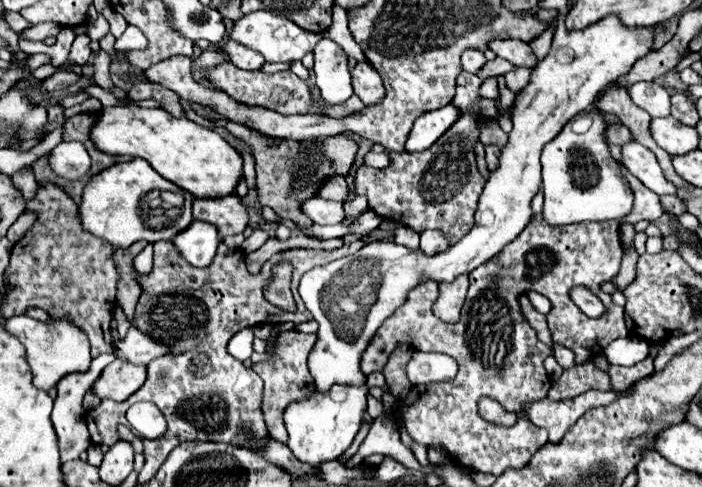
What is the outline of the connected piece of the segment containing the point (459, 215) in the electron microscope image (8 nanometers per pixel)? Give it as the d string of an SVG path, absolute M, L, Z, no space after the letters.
M462 113L430 151L390 153L392 165L386 169L362 165L356 173L356 193L366 195L372 211L380 217L402 223L418 233L424 229L438 229L446 235L448 243L454 245L474 227L474 211L486 183L476 167L474 143L478 135L478 119Z

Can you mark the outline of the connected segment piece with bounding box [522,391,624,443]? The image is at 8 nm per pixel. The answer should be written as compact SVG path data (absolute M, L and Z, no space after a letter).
M586 391L578 397L564 399L564 401L550 401L548 397L540 401L532 401L524 405L524 417L534 423L536 427L542 427L548 431L550 441L560 441L568 427L572 427L578 417L582 417L588 409L608 405L614 399L618 399L624 393L614 391Z

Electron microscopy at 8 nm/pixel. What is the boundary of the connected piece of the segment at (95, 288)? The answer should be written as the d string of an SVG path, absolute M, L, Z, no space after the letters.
M40 181L28 207L38 219L12 249L4 273L8 299L4 299L2 317L24 315L26 309L40 307L50 315L50 319L66 317L72 325L84 331L90 341L92 357L112 351L110 319L118 285L118 271L112 261L114 247L100 237L88 235L80 227L78 205L54 183Z

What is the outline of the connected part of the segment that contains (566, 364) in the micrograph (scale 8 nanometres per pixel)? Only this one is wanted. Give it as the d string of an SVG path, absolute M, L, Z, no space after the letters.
M554 343L554 345L552 345L552 351L554 351L554 359L556 359L564 369L574 367L574 353L572 353L568 347L564 347L564 345L560 345L560 343Z

